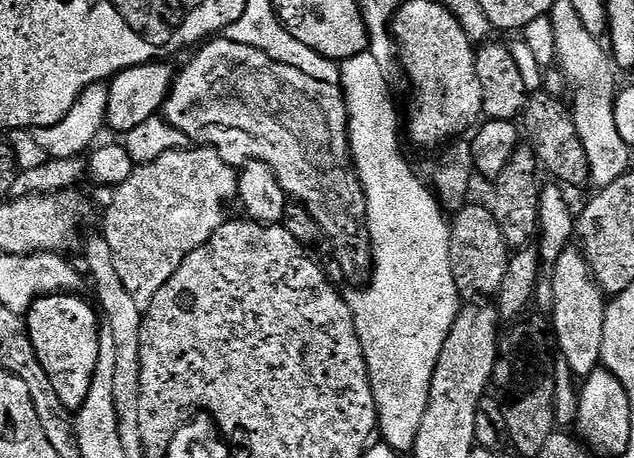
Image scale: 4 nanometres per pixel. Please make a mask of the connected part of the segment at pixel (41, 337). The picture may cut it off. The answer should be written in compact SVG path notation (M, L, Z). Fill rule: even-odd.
M61 294L42 296L37 299L26 314L30 341L38 353L38 361L42 361L42 369L46 369L46 377L50 377L50 385L58 392L62 405L70 412L79 412L81 405L86 401L86 395L90 393L90 385L94 381L94 373L98 365L98 353L100 352L100 333L102 319L97 308L87 303L79 294Z

